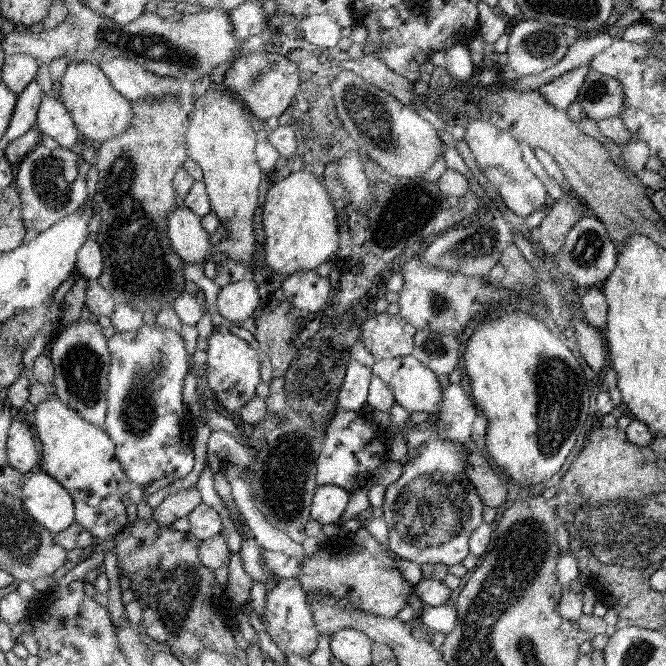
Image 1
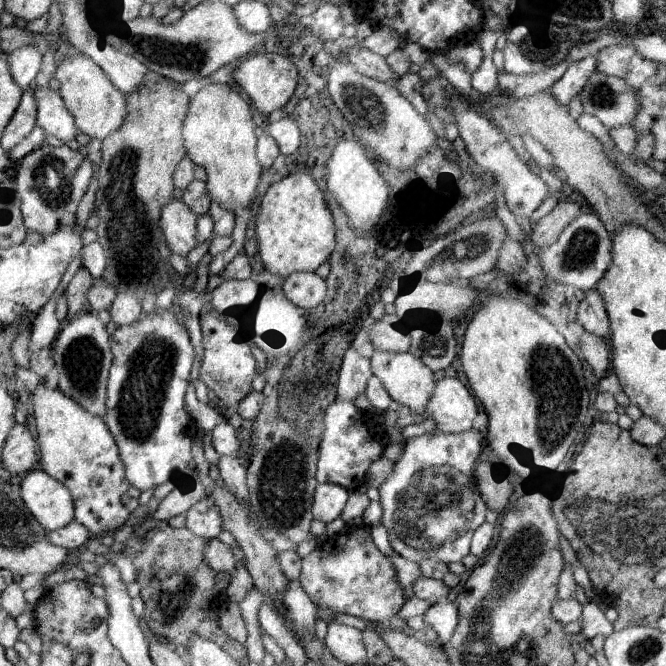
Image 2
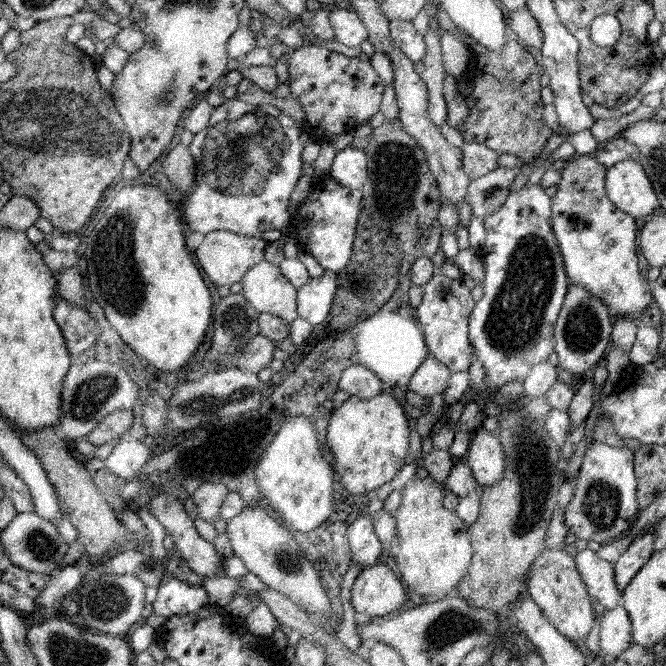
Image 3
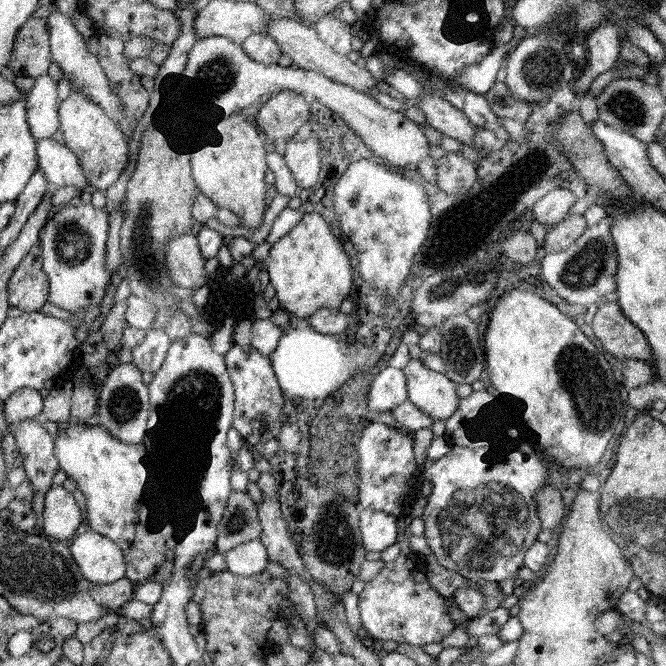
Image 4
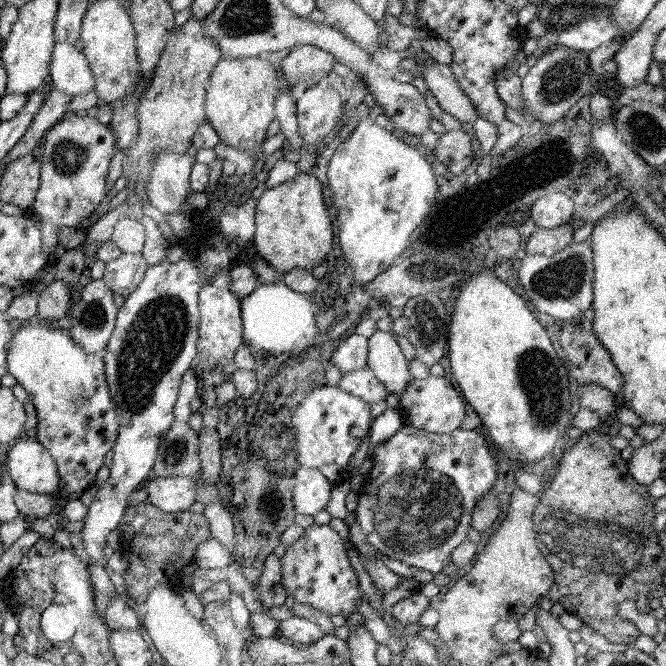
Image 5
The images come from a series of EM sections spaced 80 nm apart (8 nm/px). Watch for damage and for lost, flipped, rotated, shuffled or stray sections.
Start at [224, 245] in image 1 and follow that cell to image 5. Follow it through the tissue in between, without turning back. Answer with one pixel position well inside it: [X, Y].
[242, 94]

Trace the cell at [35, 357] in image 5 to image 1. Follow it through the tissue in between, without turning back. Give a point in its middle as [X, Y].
[83, 457]

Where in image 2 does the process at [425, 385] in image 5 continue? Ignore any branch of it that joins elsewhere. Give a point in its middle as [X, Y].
[453, 408]

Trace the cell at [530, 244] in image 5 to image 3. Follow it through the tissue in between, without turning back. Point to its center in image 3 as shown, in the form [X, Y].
[116, 423]

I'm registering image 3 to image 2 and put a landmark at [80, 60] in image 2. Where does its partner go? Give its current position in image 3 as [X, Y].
[566, 623]

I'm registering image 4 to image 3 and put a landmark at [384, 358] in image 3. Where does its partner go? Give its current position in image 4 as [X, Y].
[311, 351]

